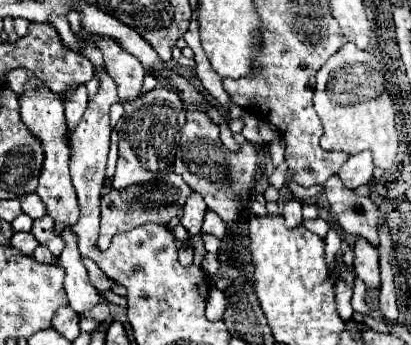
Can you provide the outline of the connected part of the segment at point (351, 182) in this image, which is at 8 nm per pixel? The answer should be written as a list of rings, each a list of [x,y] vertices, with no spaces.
[[[362,151],[358,155],[348,157],[348,161],[338,171],[338,177],[348,189],[356,189],[356,187],[368,185],[372,181],[372,169],[374,169],[372,153]]]

